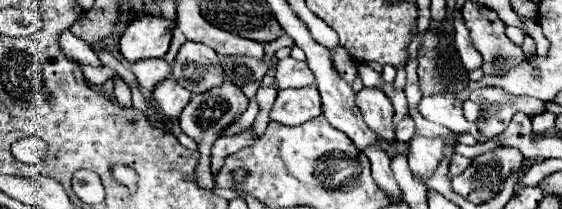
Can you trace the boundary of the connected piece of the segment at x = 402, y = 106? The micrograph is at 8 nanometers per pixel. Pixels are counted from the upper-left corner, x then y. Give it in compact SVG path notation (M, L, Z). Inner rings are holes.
M386 84L386 86L384 86L384 94L386 94L386 96L392 100L392 104L394 104L394 110L396 110L394 122L400 122L400 120L408 114L408 102L406 102L404 92L396 92L396 90L392 88L392 84Z

